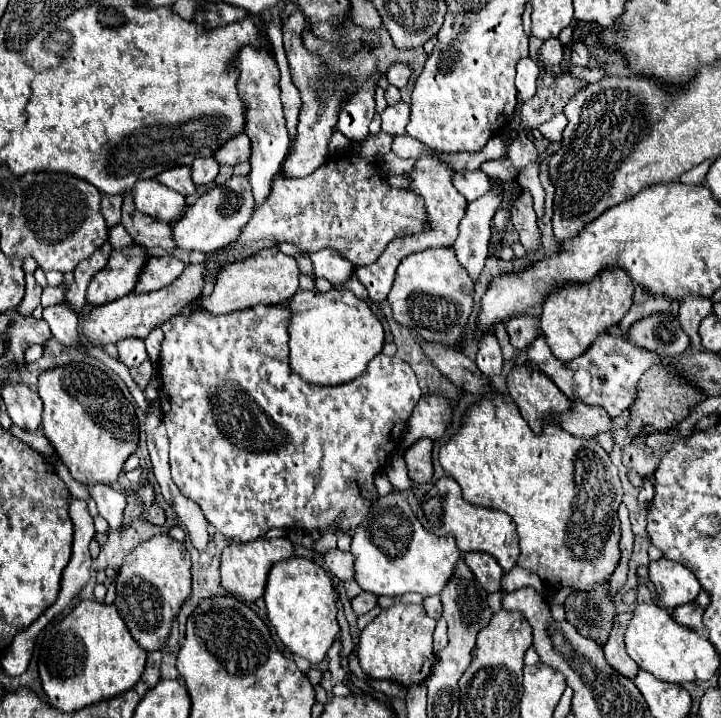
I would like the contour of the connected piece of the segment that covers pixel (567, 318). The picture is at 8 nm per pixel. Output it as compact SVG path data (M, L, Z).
M603 270L585 286L561 286L561 290L553 290L543 304L541 328L553 354L559 360L569 362L583 354L599 334L607 332L613 324L619 324L631 304L633 280L623 270Z

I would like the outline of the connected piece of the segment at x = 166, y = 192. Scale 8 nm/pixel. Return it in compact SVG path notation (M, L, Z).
M155 178L137 182L131 194L135 208L157 220L179 220L187 210L185 196L177 194L175 190L169 190L167 186L161 186L161 182L157 182Z

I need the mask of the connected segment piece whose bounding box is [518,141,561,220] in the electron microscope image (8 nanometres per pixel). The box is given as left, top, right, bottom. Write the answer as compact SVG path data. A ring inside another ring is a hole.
M561 141L553 142L546 152L539 155L535 161L528 164L518 177L519 185L524 192L529 192L534 199L534 210L538 220L544 214L544 197L545 192L539 180L539 168L541 162L549 155L555 153L561 148Z

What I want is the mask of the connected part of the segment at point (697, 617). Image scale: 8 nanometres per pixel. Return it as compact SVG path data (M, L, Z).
M687 602L685 606L677 606L673 610L673 618L691 630L701 630L703 628L703 622L701 622L703 612L705 612L705 608L697 606L697 602Z

